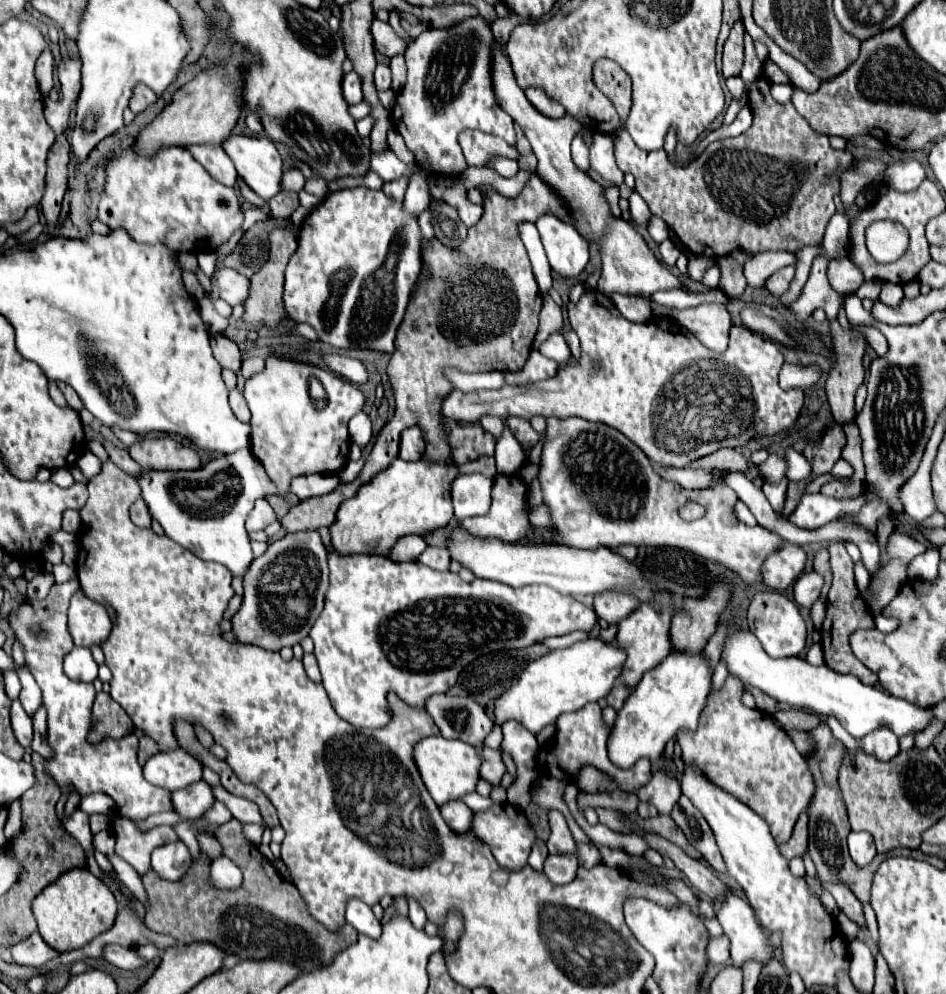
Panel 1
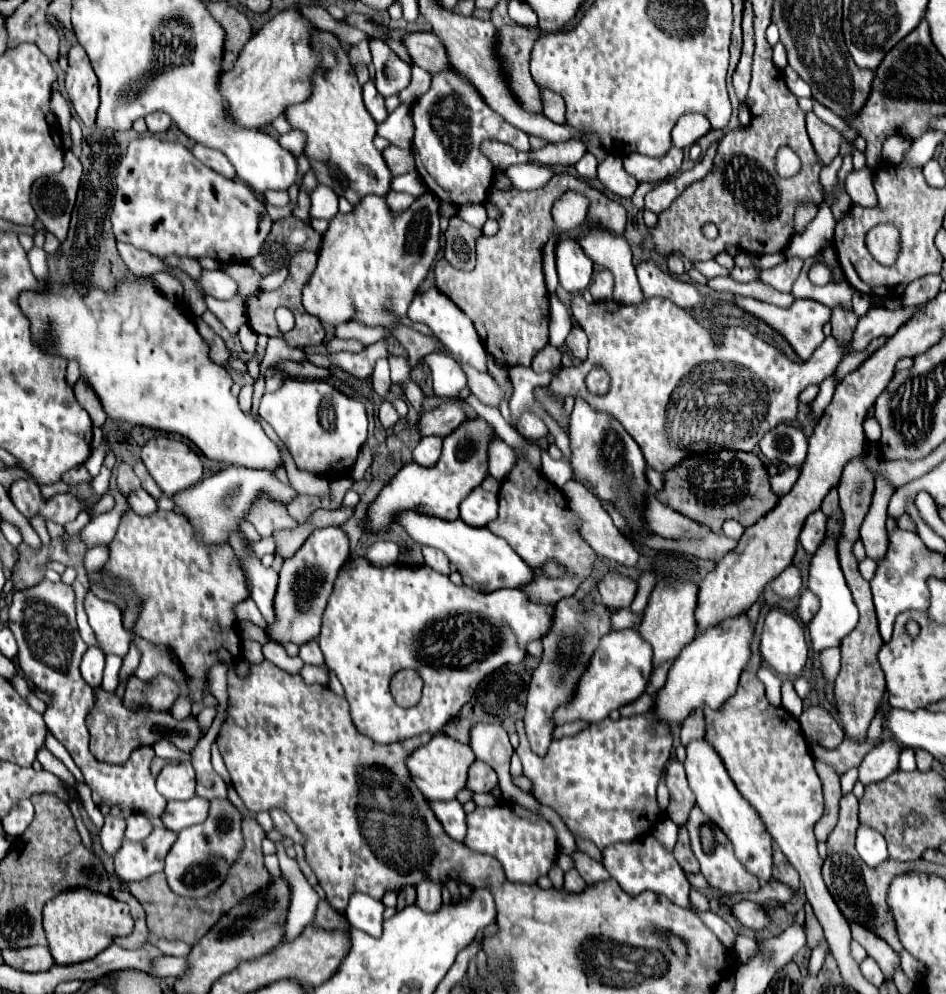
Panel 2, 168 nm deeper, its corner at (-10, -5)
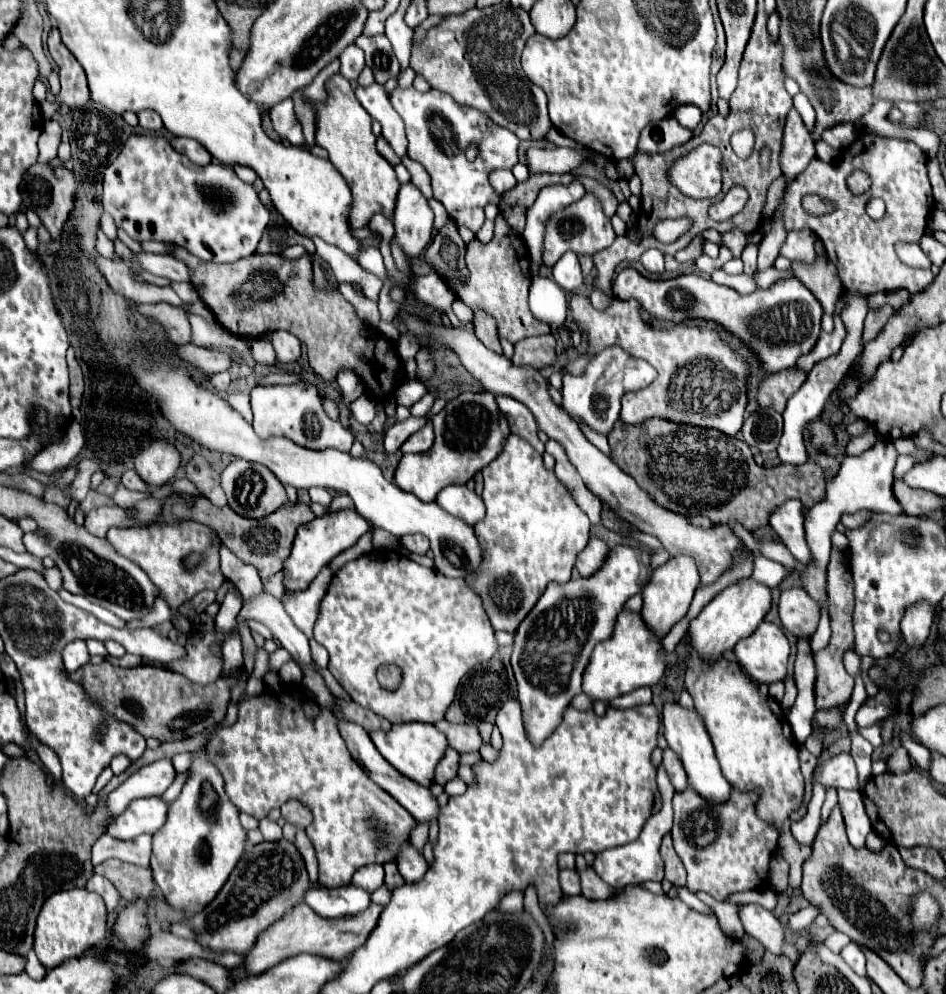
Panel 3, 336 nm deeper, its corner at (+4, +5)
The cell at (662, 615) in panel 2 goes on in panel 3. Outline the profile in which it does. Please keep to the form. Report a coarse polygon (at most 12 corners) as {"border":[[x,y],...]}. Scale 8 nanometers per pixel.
{"border":[[674,556],[642,590],[642,620],[664,638],[688,614],[696,564]]}

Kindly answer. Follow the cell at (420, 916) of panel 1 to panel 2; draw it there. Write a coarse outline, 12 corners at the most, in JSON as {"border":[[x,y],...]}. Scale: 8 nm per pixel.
{"border":[[424,880],[416,886],[416,904],[422,910],[438,910],[440,884]]}

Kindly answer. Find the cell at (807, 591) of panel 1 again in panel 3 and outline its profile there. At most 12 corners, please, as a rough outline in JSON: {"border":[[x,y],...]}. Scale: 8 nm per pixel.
{"border":[[802,588],[782,592],[778,614],[794,636],[812,634],[820,608]]}

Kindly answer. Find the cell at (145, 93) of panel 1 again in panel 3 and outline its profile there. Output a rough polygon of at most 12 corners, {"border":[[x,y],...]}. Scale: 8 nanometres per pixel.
{"border":[[140,110],[144,130],[160,130],[162,120],[154,110]]}

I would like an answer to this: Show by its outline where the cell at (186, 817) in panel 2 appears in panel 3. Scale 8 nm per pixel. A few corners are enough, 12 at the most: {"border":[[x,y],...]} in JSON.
{"border":[[158,796],[132,800],[108,828],[120,840],[166,824],[170,802]]}

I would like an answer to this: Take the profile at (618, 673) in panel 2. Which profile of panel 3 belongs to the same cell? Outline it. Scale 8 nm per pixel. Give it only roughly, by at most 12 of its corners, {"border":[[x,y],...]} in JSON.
{"border":[[622,610],[594,646],[582,692],[610,702],[664,672],[662,644]]}

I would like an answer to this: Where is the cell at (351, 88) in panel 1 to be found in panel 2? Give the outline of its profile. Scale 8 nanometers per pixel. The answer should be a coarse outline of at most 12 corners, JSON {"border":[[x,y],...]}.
{"border":[[374,82],[364,88],[364,104],[376,122],[388,118],[384,98]]}

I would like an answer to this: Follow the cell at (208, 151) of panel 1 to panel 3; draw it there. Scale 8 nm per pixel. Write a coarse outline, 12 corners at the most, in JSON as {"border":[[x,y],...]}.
{"border":[[174,138],[178,152],[190,156],[194,164],[212,162],[200,142],[192,138]]}

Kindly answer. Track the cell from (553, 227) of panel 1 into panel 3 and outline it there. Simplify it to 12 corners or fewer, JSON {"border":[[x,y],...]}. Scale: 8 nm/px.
{"border":[[562,254],[552,266],[560,288],[578,290],[584,280],[578,256]]}

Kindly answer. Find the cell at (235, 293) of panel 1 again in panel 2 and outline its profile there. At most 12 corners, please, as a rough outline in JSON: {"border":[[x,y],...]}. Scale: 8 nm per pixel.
{"border":[[202,270],[198,284],[218,300],[236,296],[236,282],[222,270]]}

